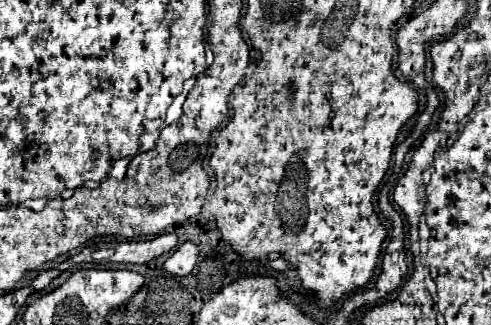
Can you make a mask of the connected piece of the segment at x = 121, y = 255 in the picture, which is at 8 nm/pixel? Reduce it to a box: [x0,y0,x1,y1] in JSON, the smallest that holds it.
[108,234,178,264]

